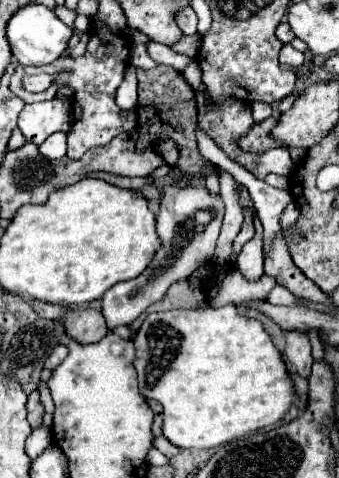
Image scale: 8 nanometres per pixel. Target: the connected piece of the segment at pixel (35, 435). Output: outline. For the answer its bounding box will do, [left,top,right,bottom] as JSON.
[26,426,52,460]

